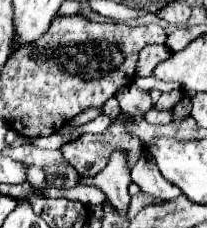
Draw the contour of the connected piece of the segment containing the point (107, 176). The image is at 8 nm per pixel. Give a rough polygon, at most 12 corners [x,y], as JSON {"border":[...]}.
{"border":[[115,148],[107,166],[89,178],[125,212],[131,200],[127,154]]}

